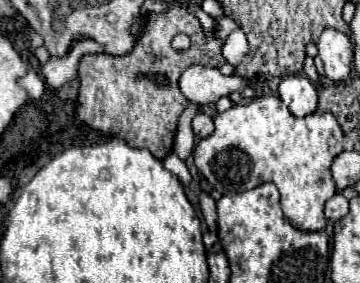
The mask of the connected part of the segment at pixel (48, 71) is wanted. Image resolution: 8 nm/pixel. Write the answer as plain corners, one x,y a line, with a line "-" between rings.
80,40
66,56
62,58
50,58
42,66
42,76
50,88
64,88
70,86
70,82
76,80
76,68
84,54
92,52
104,52
104,46
100,46
94,40

